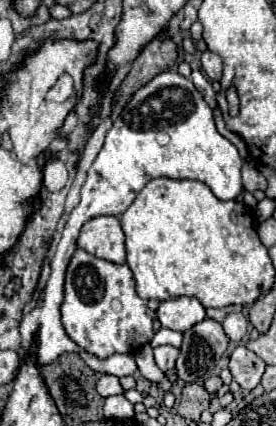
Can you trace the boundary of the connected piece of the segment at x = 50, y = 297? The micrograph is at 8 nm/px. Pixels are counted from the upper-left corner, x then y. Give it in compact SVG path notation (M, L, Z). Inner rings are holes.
M165 70L145 86L141 86L133 98L123 108L121 116L113 122L111 130L105 136L103 150L95 158L93 166L87 172L87 180L81 190L81 202L71 212L57 250L51 258L51 274L45 286L33 296L33 310L21 320L21 340L23 354L31 354L31 344L37 334L37 364L45 366L57 360L63 352L79 352L89 368L103 374L131 376L137 370L137 364L131 354L113 354L105 360L89 356L65 334L61 326L61 302L63 302L63 278L67 264L77 250L77 236L85 222L97 216L115 216L119 218L143 190L143 186L153 178L189 178L205 182L211 192L221 200L235 200L241 192L241 166L243 158L237 152L237 146L221 136L215 128L213 110L197 92L191 80L185 76ZM156 132L156 140L155 140ZM158 142L158 144L157 144Z

